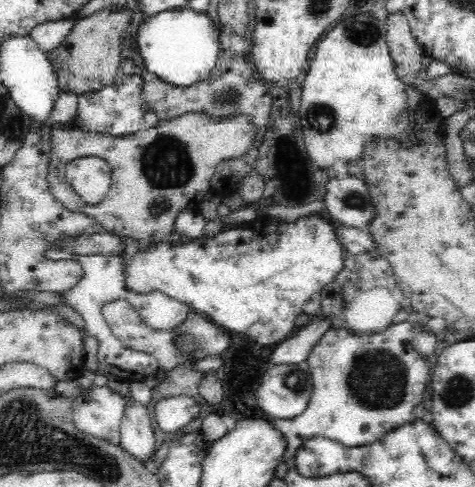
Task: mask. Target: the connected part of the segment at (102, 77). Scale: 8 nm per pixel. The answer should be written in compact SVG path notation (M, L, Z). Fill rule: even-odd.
M127 5L119 9L106 7L92 16L76 20L72 32L66 36L62 46L46 54L57 76L60 92L82 95L90 94L108 85L112 86L124 62L122 50L130 22L132 22L132 11Z

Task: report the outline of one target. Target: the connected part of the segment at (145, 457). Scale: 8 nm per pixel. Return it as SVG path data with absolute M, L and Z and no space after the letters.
M128 396L127 410L122 424L120 446L142 464L152 462L156 454L156 438L150 427L147 406L141 406Z

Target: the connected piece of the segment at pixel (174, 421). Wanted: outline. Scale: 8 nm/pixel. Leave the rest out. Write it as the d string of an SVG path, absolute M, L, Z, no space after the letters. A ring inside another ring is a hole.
M186 395L160 399L155 407L157 424L168 434L175 430L178 432L199 416L200 406L196 398Z

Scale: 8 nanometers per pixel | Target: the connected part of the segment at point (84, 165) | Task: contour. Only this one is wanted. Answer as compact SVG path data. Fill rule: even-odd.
M80 157L65 166L65 177L86 204L100 204L111 185L110 168L100 157Z

